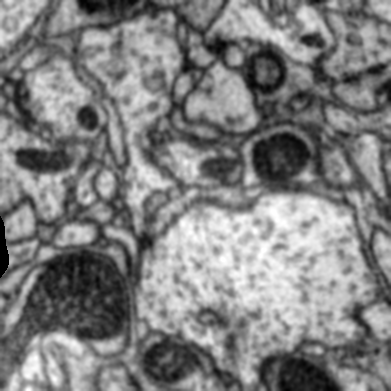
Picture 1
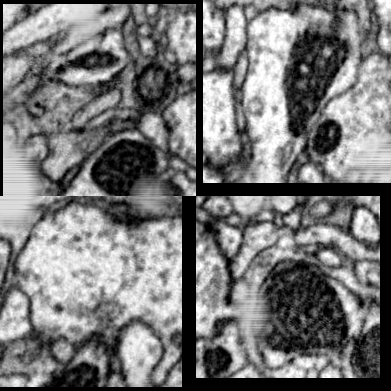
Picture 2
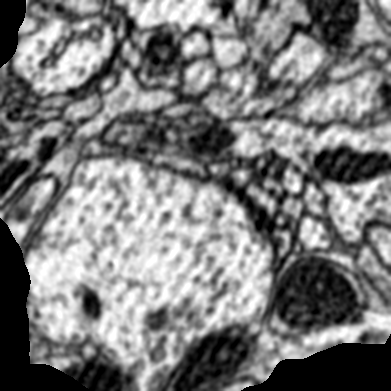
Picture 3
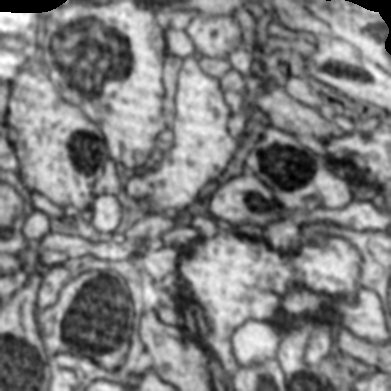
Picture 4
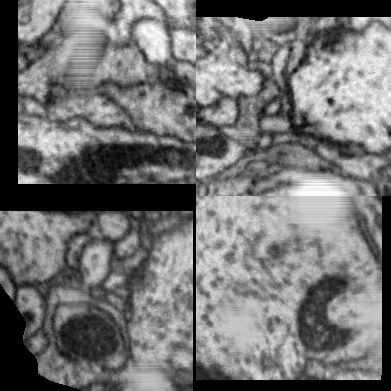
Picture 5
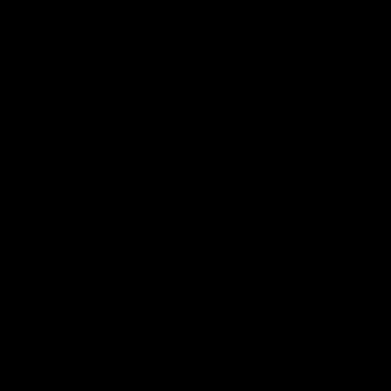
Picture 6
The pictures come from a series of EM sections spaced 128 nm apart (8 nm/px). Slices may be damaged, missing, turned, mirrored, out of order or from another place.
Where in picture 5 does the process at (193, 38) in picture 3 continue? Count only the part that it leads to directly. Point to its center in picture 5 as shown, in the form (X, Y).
(224, 114)

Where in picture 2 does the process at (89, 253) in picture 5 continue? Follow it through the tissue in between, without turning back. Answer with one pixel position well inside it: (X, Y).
(327, 257)

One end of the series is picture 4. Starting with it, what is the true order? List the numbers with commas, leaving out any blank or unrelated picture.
4, 2, 1, 3, 5

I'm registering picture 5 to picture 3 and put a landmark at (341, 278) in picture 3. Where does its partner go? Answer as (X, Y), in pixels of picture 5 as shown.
(60, 308)

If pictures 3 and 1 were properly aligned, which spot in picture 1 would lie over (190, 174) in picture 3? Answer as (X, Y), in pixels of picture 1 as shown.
(212, 192)

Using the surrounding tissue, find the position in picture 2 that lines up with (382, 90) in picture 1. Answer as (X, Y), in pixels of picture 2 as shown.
(36, 99)

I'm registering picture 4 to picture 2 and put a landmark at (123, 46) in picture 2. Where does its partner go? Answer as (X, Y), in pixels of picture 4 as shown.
(285, 48)

